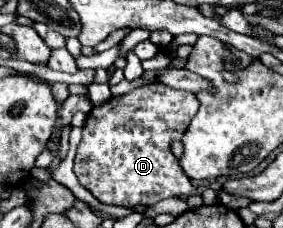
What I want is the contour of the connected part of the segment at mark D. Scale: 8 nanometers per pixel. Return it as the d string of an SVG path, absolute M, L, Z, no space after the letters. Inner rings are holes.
M162 83L110 97L88 113L86 125L82 127L82 141L74 159L78 181L100 203L120 207L150 207L168 197L190 195L196 187L182 173L170 151L170 141L182 139L199 106L194 93L164 87Z

